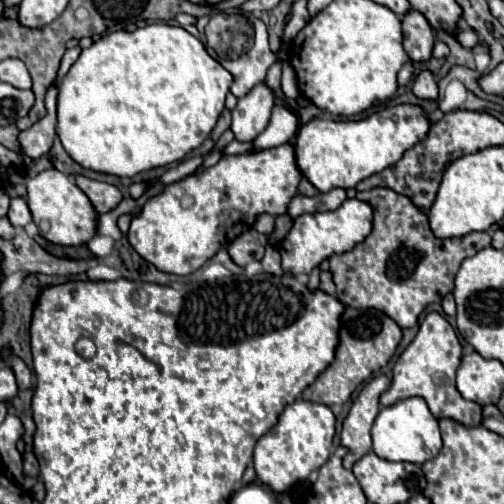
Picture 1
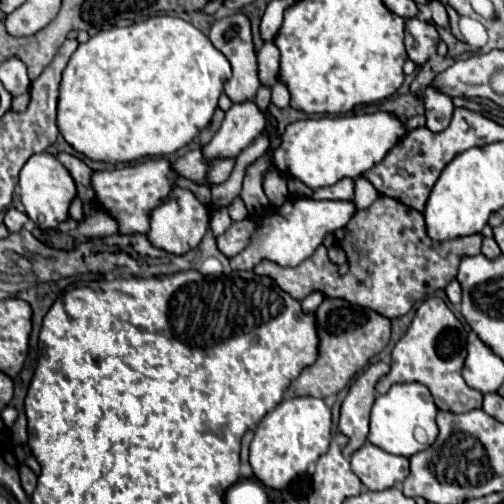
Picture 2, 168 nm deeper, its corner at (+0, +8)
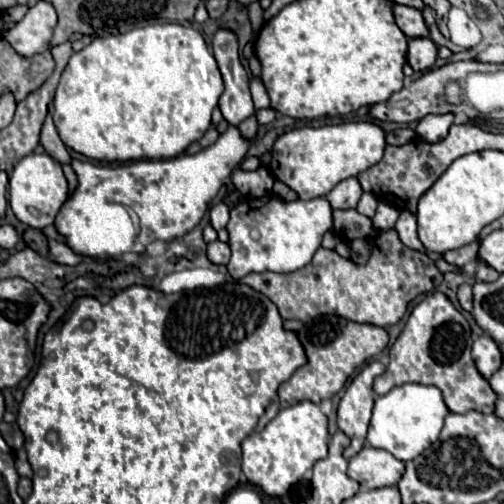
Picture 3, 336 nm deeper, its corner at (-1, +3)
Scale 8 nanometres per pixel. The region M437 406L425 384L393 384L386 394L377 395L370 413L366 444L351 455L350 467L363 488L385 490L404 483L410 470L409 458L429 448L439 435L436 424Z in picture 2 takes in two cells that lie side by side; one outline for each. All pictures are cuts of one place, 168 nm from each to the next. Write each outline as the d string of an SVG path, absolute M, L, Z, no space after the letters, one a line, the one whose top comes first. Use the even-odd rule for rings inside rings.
M393 384L386 394L377 395L370 413L368 442L398 456L410 458L429 448L439 435L436 424L437 406L425 384Z
M366 441L363 447L351 455L350 467L361 480L363 488L378 491L404 483L410 463L405 456L389 454Z

